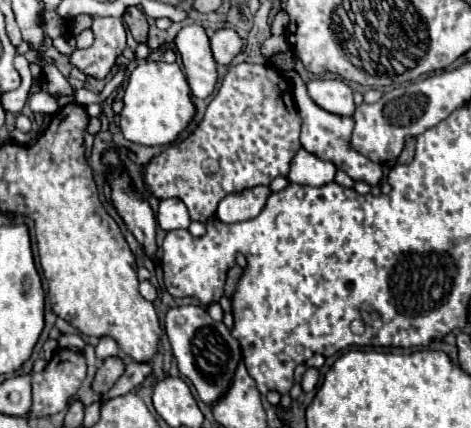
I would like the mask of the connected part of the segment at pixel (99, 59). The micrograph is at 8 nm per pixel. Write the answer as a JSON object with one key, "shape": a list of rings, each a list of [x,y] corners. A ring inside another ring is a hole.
{"shape":[[[92,17],[94,45],[88,49],[74,49],[70,55],[72,67],[108,67],[116,61],[126,47],[126,31],[122,19],[116,17]]]}

